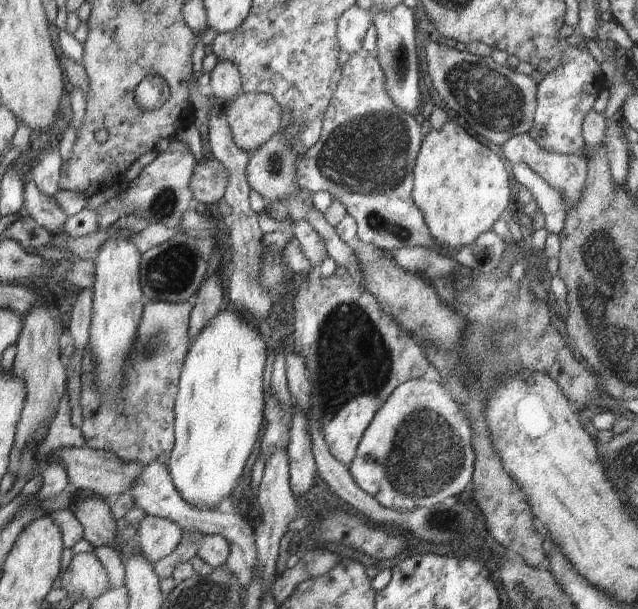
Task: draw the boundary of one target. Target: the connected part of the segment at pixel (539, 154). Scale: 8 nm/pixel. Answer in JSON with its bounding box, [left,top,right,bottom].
[501,132,587,210]

